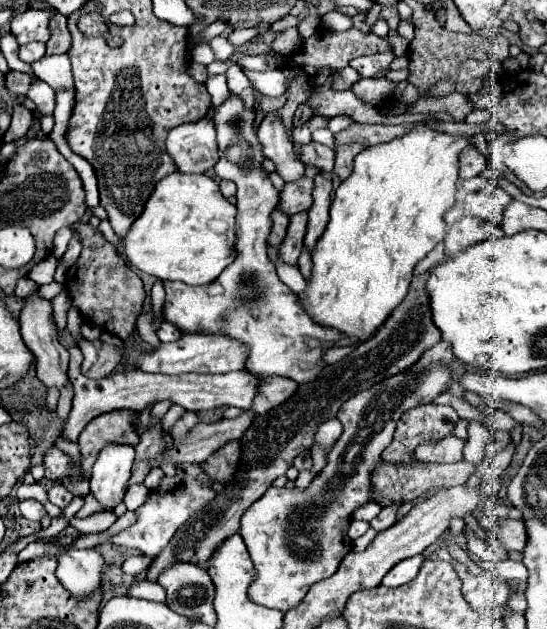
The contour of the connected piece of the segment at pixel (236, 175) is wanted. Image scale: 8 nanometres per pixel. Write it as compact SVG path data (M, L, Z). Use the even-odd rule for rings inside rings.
M231 96L223 106L215 108L213 122L217 128L217 142L219 142L219 146L223 146L221 160L215 166L215 174L219 178L229 178L237 184L237 210L239 212L237 212L235 234L237 234L237 252L239 254L237 254L235 262L231 262L223 270L223 274L207 286L185 286L179 282L177 282L177 286L169 286L169 282L165 282L167 298L165 298L165 306L163 306L163 316L167 318L167 322L175 324L177 328L181 328L189 334L227 334L231 338L245 342L249 346L249 358L247 358L245 370L249 370L253 374L285 376L285 378L295 380L297 384L311 382L325 368L325 364L321 360L325 350L323 348L315 348L315 350L307 348L305 338L311 336L311 338L319 338L323 342L335 342L339 338L339 334L335 330L325 330L323 326L317 326L311 318L307 318L303 308L299 308L295 294L279 280L275 266L271 264L271 260L267 256L267 236L269 236L269 228L271 228L271 212L279 204L279 194L273 188L269 176L261 170L263 152L261 152L261 146L257 140L257 132L253 130L255 114L251 110L247 110L239 98Z

